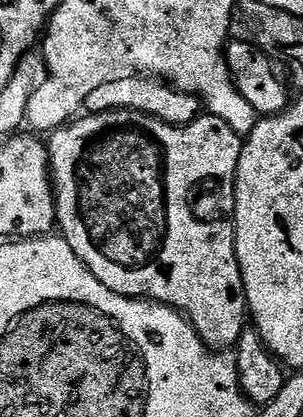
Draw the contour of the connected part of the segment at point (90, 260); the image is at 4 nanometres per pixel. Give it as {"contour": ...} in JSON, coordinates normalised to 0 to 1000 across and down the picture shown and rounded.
{"contour":[[[350,266],[317,276],[287,271],[198,305],[165,326],[162,379],[182,453],[182,513],[188,544],[205,571],[254,607],[254,616],[373,703],[422,707],[429,717],[482,717],[538,727],[604,748],[650,789],[673,823],[700,837],[762,837],[779,830],[809,777],[822,765],[815,705],[802,681],[802,657],[776,604],[776,427],[789,403],[789,372],[802,365],[802,343],[782,319],[729,281],[673,273],[604,305],[578,305],[564,295],[538,295],[498,276],[462,266]]]}

